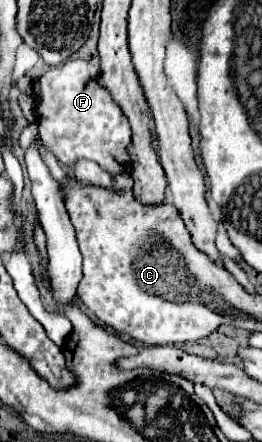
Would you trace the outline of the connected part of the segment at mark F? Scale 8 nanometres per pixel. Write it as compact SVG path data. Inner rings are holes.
M69 60L63 66L51 68L39 78L41 94L37 104L37 122L43 144L57 156L63 164L73 164L79 158L95 160L109 174L127 172L127 144L129 144L129 122L105 88L97 82L91 66L85 60ZM55 84L55 96L53 96ZM101 122L113 130L99 130Z

